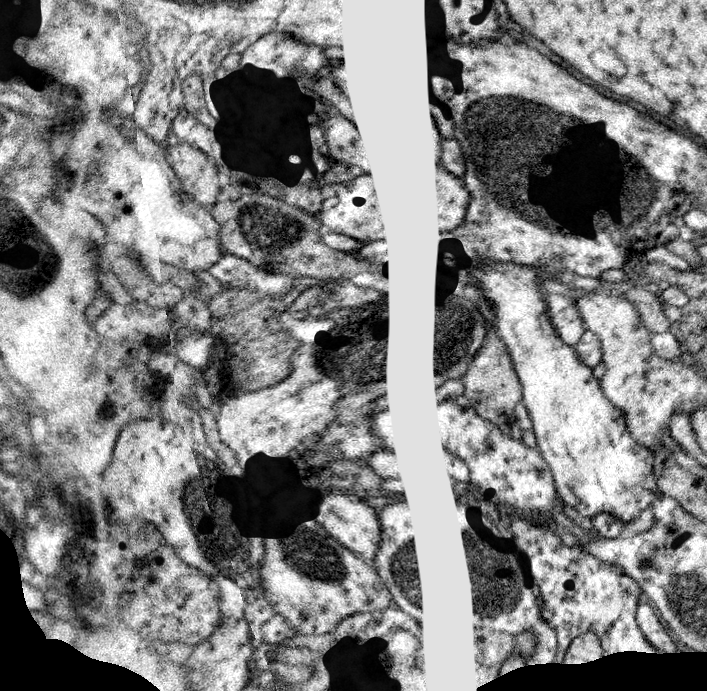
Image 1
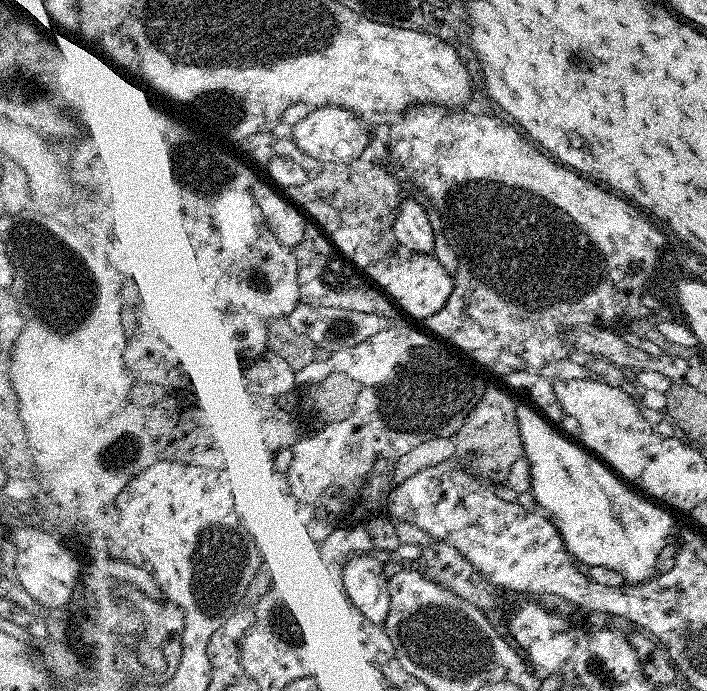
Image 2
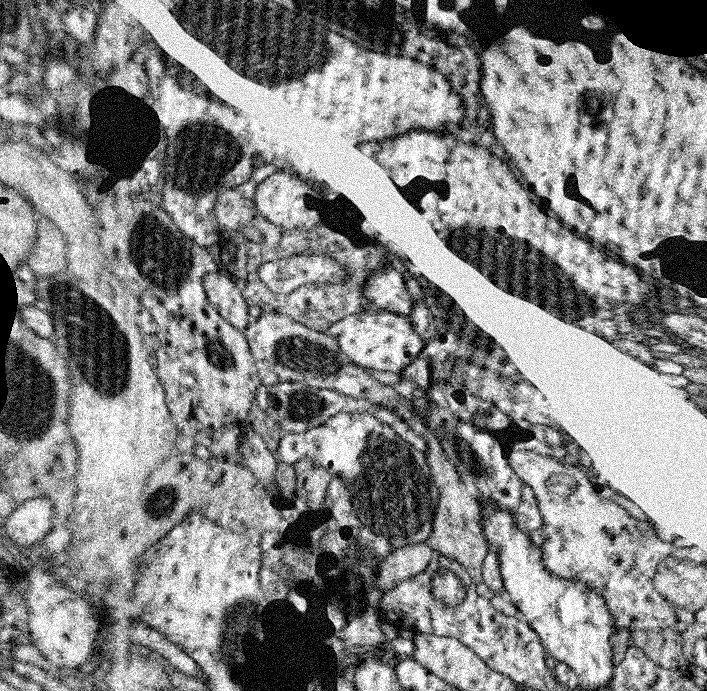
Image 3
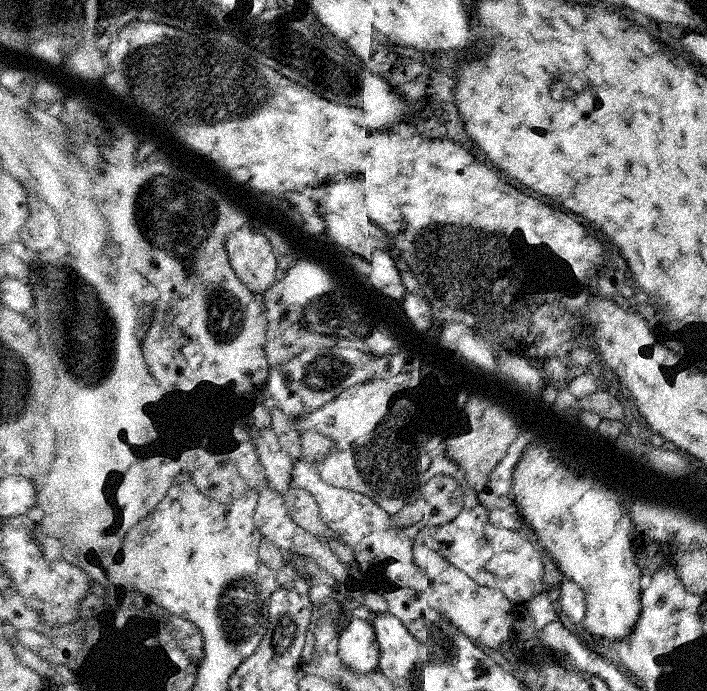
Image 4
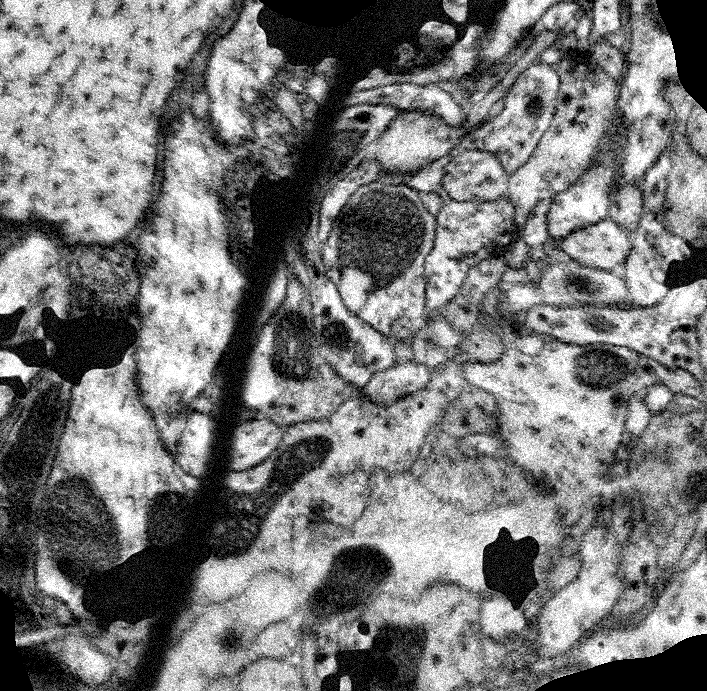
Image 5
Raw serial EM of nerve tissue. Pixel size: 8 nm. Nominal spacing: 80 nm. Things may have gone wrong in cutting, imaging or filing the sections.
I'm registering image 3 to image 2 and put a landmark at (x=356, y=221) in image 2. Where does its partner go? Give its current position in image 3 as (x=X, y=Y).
(x=314, y=283)

